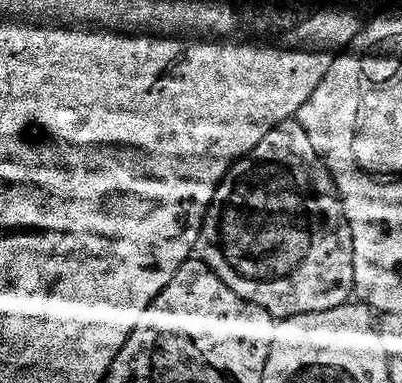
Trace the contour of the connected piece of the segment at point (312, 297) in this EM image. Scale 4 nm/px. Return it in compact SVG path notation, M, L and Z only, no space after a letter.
M291 118L272 126L272 130L224 174L202 219L196 256L214 271L228 290L248 302L256 302L256 306L268 310L275 321L296 314L312 314L316 310L332 310L332 306L347 303L354 296L350 227L344 218L332 174L320 154L316 154L298 119Z

